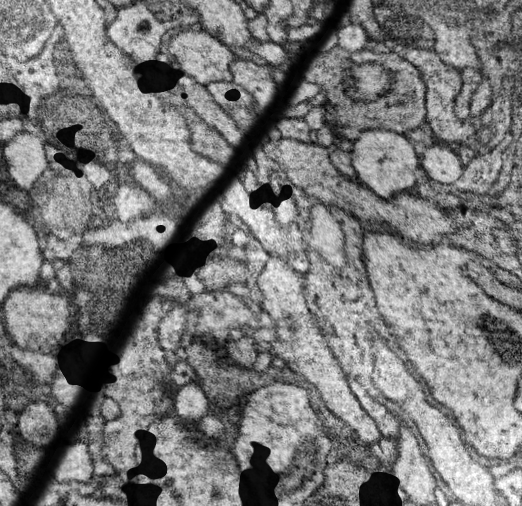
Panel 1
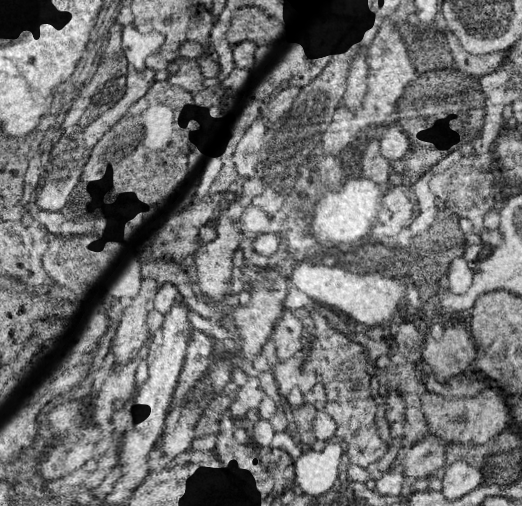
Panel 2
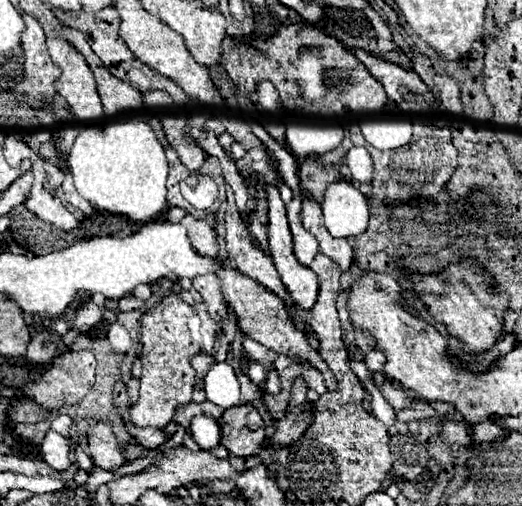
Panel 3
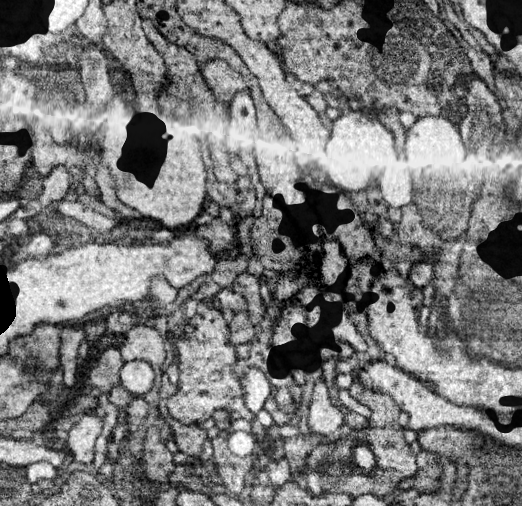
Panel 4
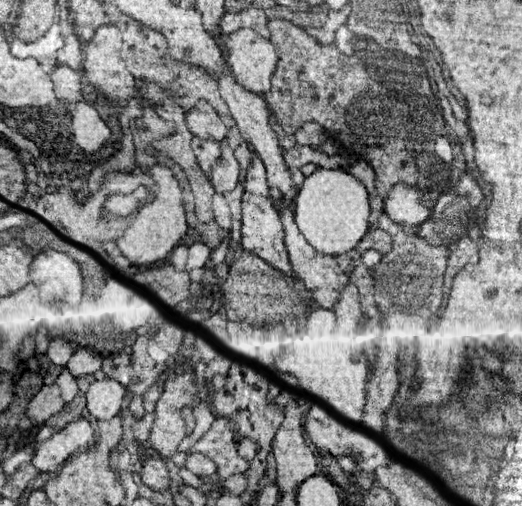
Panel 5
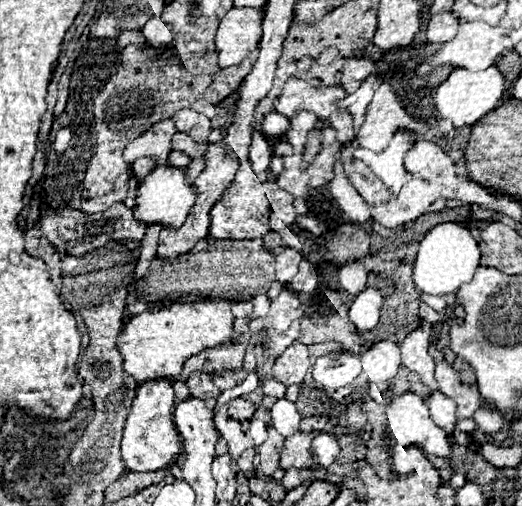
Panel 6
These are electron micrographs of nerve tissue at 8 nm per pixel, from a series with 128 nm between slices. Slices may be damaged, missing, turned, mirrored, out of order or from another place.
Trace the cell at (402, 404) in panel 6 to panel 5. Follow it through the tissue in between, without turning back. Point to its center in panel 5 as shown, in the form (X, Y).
(47, 456)

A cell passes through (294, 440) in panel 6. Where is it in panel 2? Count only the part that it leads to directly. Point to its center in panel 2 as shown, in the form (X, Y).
(342, 364)

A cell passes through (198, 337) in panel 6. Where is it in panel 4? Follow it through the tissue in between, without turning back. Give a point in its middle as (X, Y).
(393, 323)

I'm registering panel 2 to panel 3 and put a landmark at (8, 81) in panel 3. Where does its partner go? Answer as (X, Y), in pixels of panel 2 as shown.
(429, 64)

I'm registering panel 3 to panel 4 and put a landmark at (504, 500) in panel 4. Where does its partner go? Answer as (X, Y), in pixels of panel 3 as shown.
(482, 490)

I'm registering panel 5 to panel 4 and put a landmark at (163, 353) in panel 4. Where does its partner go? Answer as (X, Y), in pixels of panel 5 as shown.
(132, 374)

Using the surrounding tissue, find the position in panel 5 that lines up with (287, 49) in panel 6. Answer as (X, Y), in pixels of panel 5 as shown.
(211, 75)

